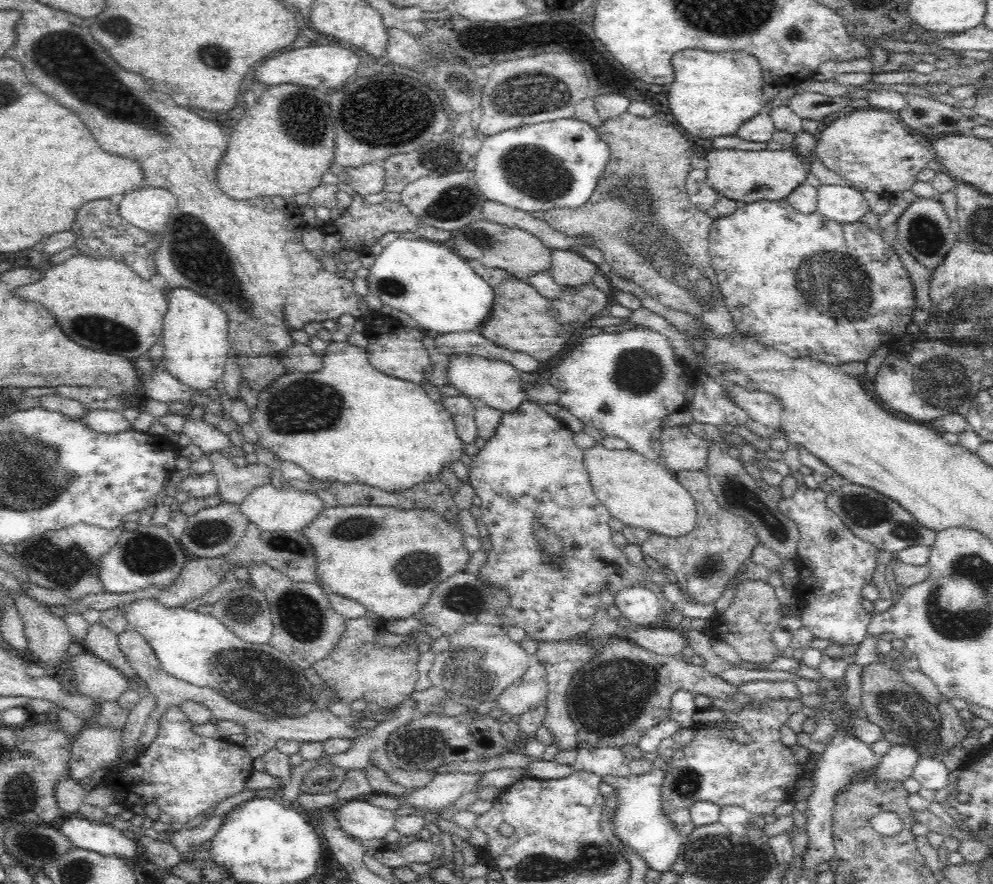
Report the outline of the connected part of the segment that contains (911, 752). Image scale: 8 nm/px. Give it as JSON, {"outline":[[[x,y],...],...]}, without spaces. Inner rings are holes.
{"outline":[[[890,746],[890,749],[880,758],[879,764],[872,777],[878,784],[885,785],[886,782],[903,781],[913,774],[919,756],[912,746]]]}

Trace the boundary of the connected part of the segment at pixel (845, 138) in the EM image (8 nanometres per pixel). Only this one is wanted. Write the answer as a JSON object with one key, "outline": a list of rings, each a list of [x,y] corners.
{"outline":[[[863,108],[846,113],[837,119],[834,118],[834,121],[820,132],[814,152],[826,168],[850,180],[858,190],[870,190],[870,192],[887,197],[892,197],[904,190],[911,190],[917,181],[917,174],[924,170],[926,164],[934,160],[936,156],[928,141],[919,142],[917,136],[911,134],[910,129],[902,124],[897,114],[883,108]]]}

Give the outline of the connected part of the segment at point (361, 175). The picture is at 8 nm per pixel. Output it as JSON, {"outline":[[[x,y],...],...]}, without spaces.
{"outline":[[[380,162],[368,163],[360,167],[346,167],[332,163],[328,172],[336,177],[344,177],[344,181],[353,188],[353,192],[362,197],[378,193],[384,186],[384,169],[380,166]]]}

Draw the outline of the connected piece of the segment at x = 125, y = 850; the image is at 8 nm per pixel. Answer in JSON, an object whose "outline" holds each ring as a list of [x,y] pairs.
{"outline":[[[78,813],[62,816],[58,824],[62,833],[72,839],[76,847],[93,850],[104,856],[122,858],[131,863],[140,849],[135,840],[126,838],[124,832],[110,824],[91,822]]]}

